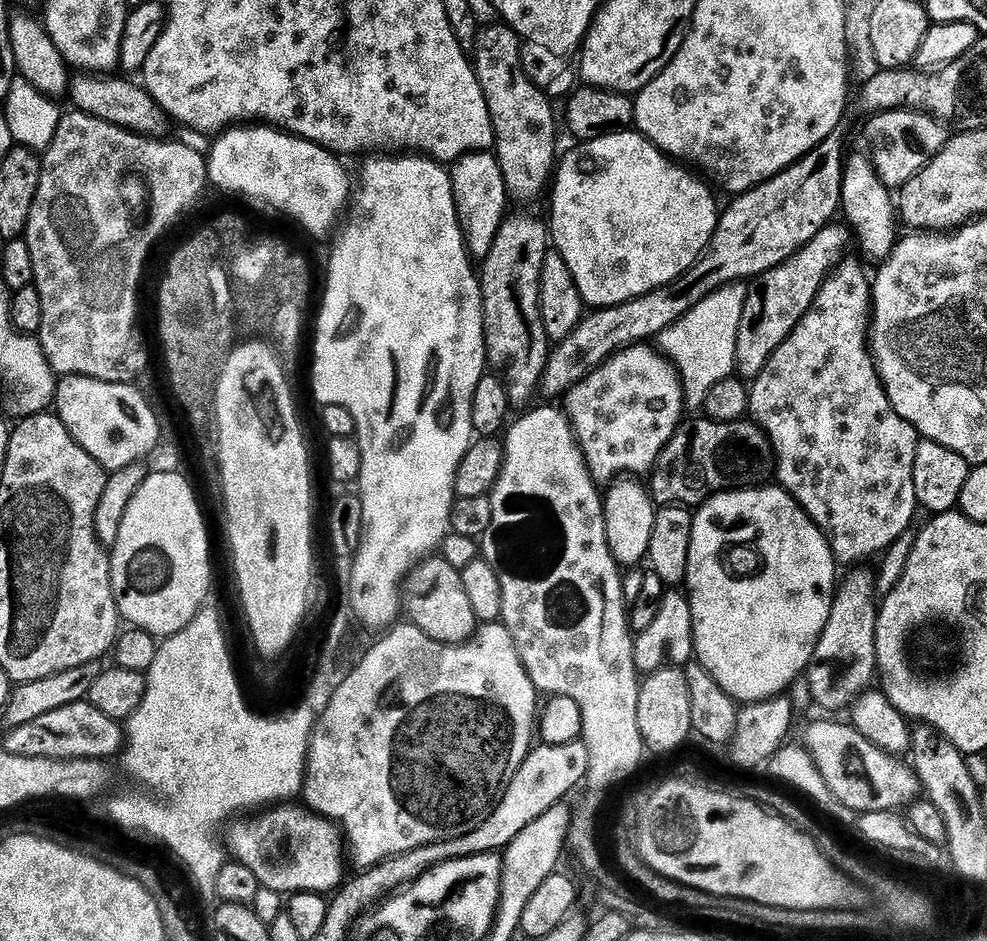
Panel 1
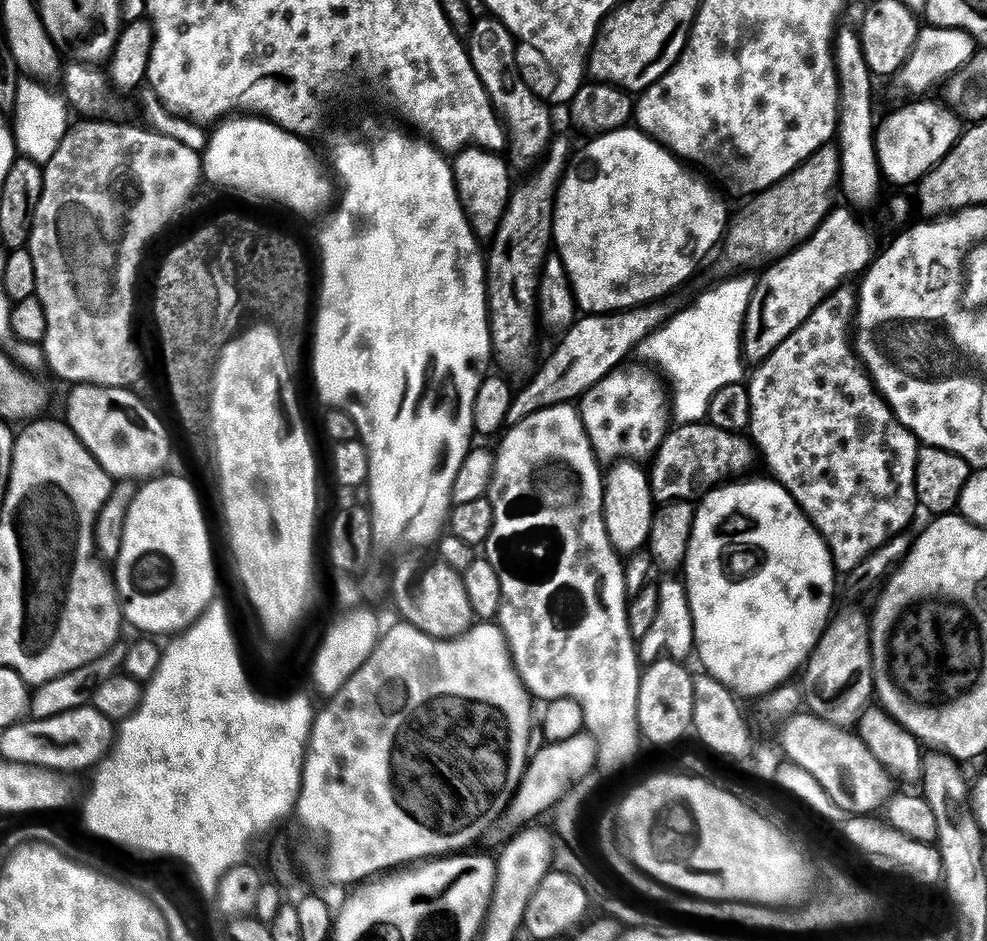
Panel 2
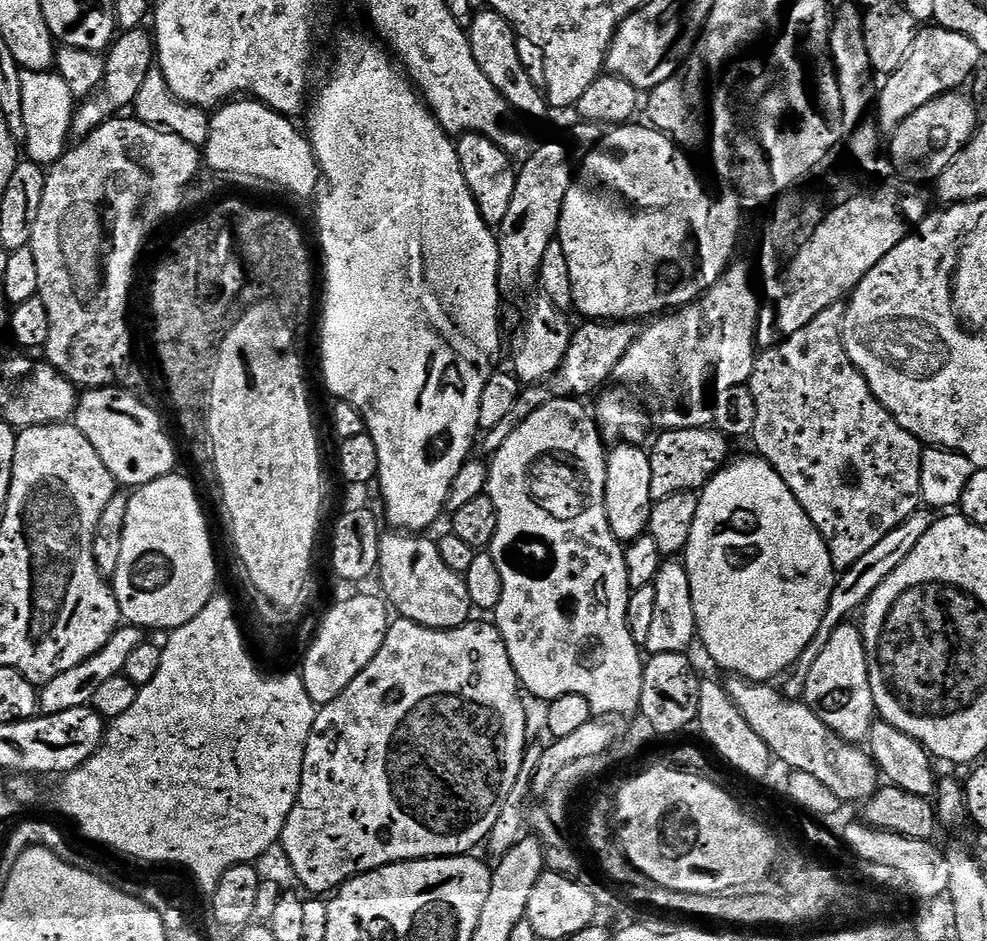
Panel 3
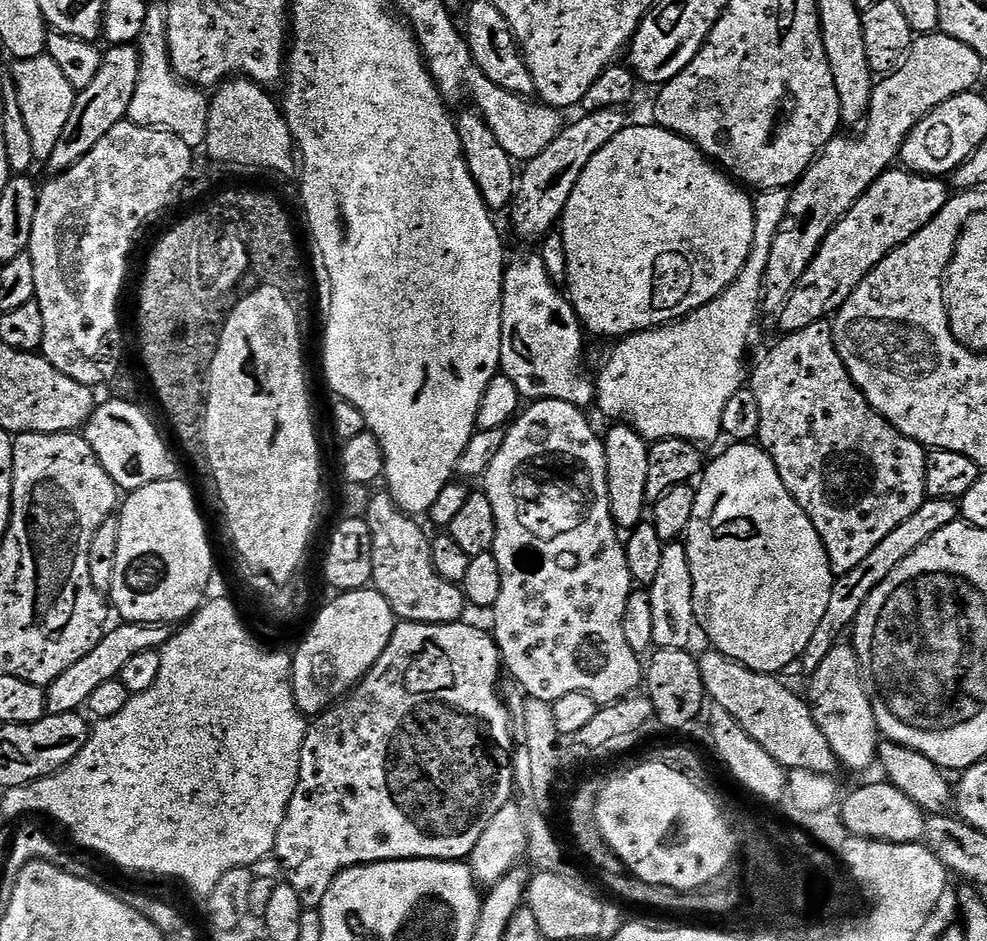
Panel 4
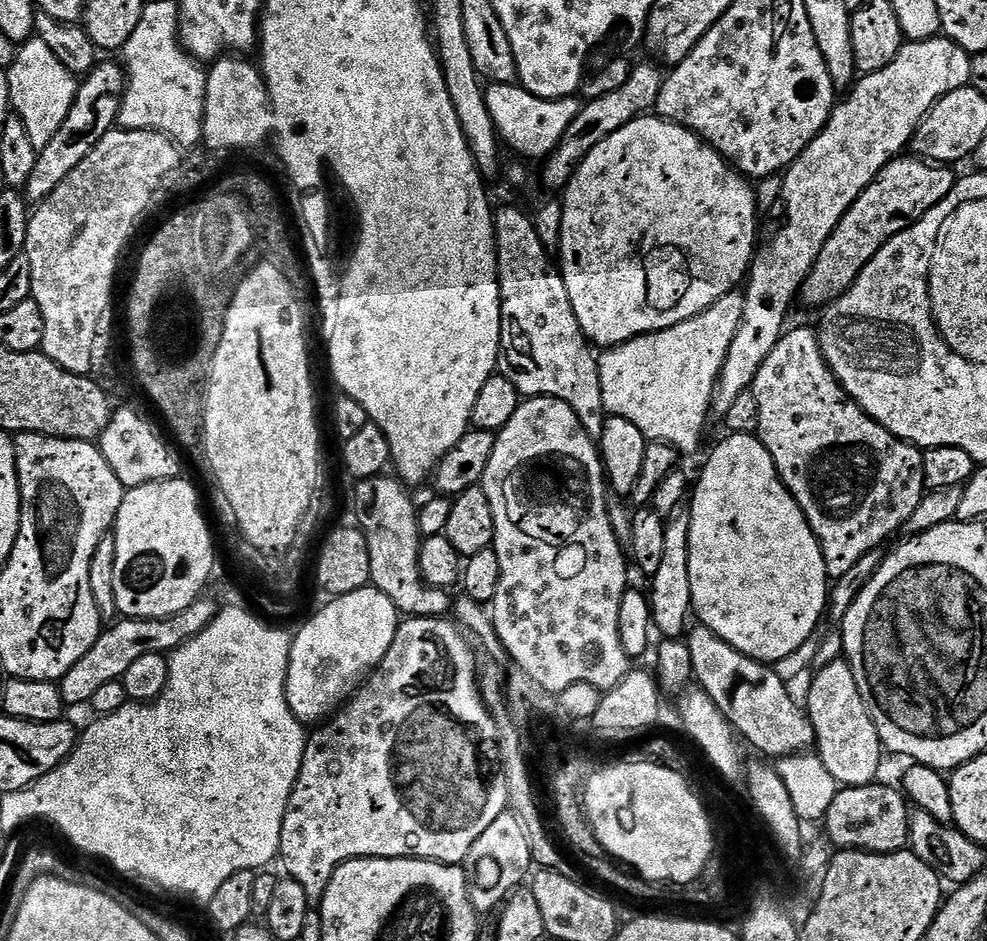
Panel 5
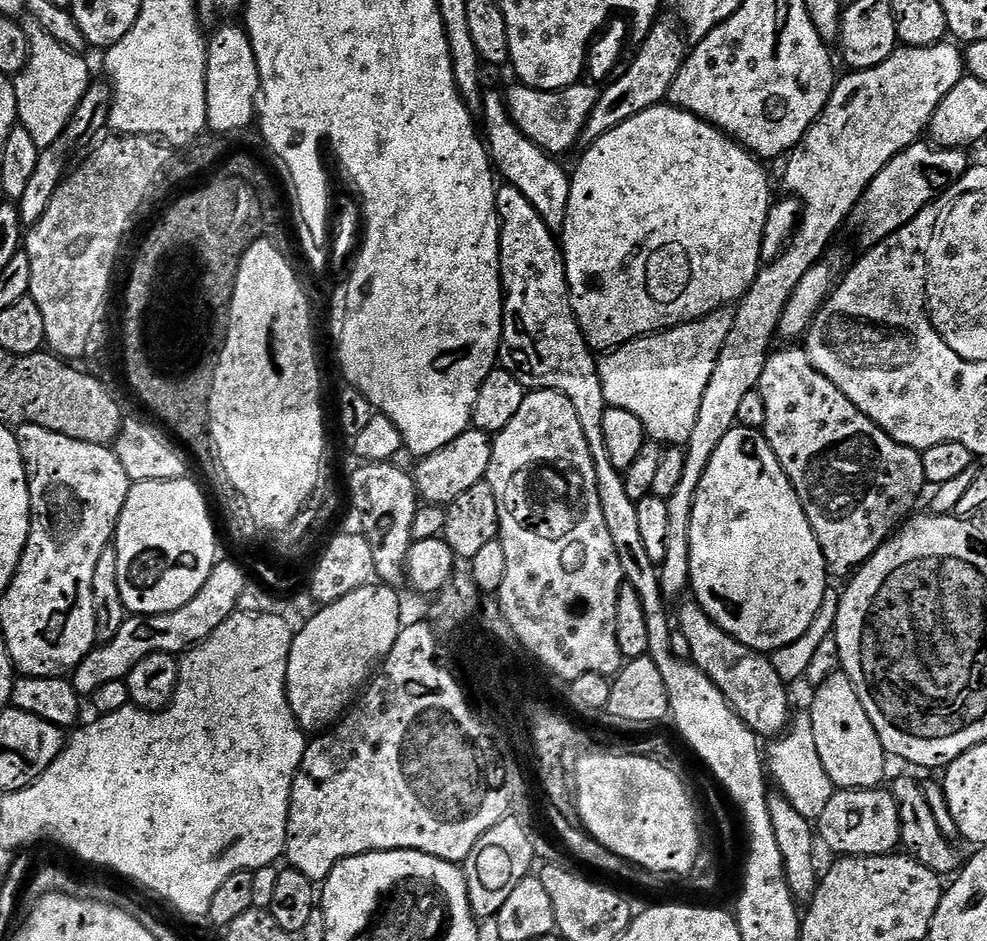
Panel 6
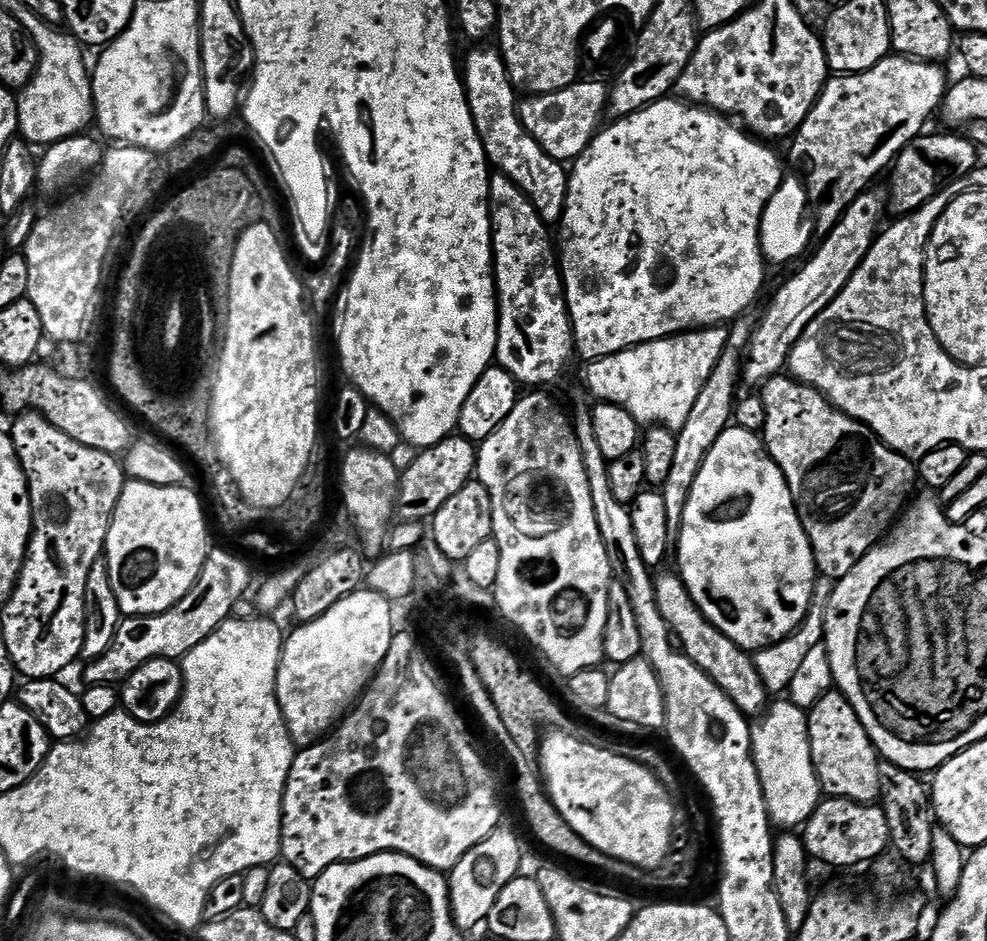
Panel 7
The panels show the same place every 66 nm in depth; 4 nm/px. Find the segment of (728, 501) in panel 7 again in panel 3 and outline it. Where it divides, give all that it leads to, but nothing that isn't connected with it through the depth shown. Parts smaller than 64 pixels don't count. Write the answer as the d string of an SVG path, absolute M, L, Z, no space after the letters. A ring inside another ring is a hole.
M751 454L745 460L729 463L720 469L699 493L700 505L694 518L694 526L690 530L690 542L682 553L682 563L688 569L688 581L690 582L690 594L694 602L694 614L696 615L696 631L699 643L704 643L708 656L720 668L732 672L733 677L751 682L772 682L779 672L787 673L795 665L799 656L808 646L822 625L823 615L826 614L827 604L830 602L834 585L834 569L832 559L828 553L828 547L821 536L820 531L810 522L806 510L790 494L786 482L782 482L780 475L768 465L768 461L759 455Z

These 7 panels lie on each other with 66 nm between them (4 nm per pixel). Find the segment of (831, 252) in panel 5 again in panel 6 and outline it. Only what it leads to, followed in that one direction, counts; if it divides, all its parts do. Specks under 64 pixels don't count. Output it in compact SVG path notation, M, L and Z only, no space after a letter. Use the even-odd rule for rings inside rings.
M928 142L911 144L905 152L899 152L887 166L881 170L874 182L864 192L854 213L854 220L860 223L860 240L864 246L879 244L893 236L902 226L906 226L928 204L937 199L938 194L943 193L953 182L966 175L970 167L969 153L958 148L937 148Z

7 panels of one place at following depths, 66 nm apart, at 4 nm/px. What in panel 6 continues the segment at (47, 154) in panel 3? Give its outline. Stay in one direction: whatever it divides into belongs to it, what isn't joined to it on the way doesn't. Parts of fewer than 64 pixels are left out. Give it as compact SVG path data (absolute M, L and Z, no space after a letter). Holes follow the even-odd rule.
M29 19L27 23L23 29L28 35L28 61L24 69L14 77L16 119L19 127L26 129L30 138L38 142L40 149L48 150L66 130L71 116L78 110L89 88L88 64L81 53L71 52L62 46L62 42L58 42L58 38L46 34L38 21Z

